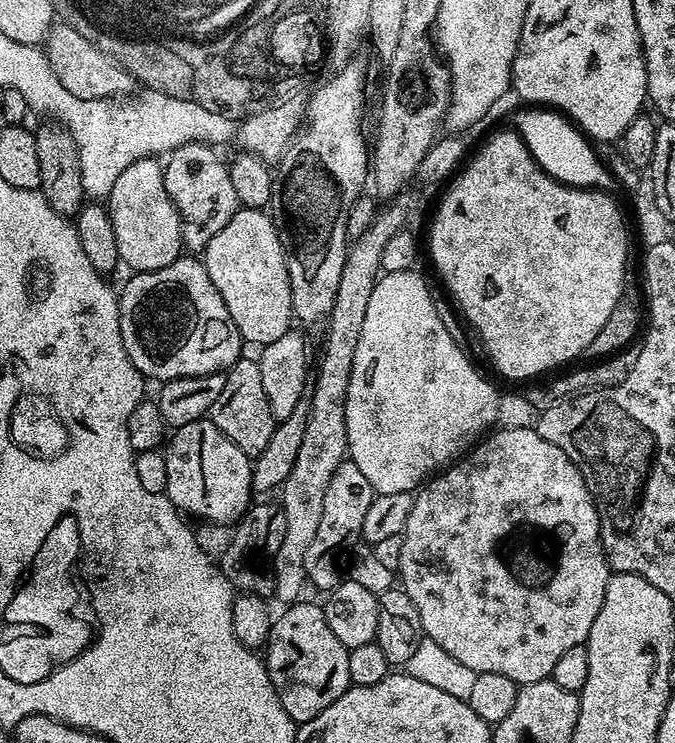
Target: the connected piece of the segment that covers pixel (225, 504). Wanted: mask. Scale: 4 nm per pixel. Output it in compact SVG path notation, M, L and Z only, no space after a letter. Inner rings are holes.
M211 419L190 422L190 426L175 429L167 441L164 457L168 487L166 495L181 513L209 520L212 524L231 525L239 521L253 503L253 461L238 450L238 446L234 446L234 442L230 442L230 438L226 438L226 434L222 434Z

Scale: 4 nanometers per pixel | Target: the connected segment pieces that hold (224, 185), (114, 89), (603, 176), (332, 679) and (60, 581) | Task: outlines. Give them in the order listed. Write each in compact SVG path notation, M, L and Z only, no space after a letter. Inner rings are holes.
M211 144L178 146L167 157L168 164L166 160L163 165L166 192L180 215L184 247L192 254L203 253L210 238L214 238L241 207L238 194L234 192L234 182L230 182L228 164L216 152L219 151Z
M63 22L57 23L46 37L46 55L50 66L56 75L57 85L65 88L68 96L77 96L87 100L106 100L109 98L124 98L133 91L132 76L98 46L92 45L78 34L77 30Z
M528 106L525 112L516 116L515 131L520 133L530 154L538 166L548 176L553 176L559 184L568 184L571 188L591 188L606 193L613 191L616 180L608 173L606 165L595 152L593 141L585 136L567 116L544 106Z
M297 602L287 605L283 609L284 613L281 616L279 613L273 619L270 638L266 645L266 653L268 652L266 663L270 682L282 702L286 714L290 714L290 718L298 726L306 723L310 718L322 714L322 710L326 710L326 706L330 706L330 702L342 698L342 694L352 684L348 649L342 646L342 642L338 642L338 638L334 638L330 626L326 626L326 614L323 607L319 603L304 603Z
M62 520L52 534L48 536L44 548L40 550L32 576L28 580L28 584L24 586L24 590L16 596L16 600L10 606L8 618L10 620L18 620L18 622L38 622L38 624L46 624L52 628L60 628L64 634L60 642L64 642L66 638L74 640L76 644L72 644L74 648L80 648L88 636L86 628L78 622L74 622L72 618L68 618L68 608L72 604L72 586L68 582L68 564L72 562L72 558L76 556L78 550L78 536L76 536L76 526L72 520Z

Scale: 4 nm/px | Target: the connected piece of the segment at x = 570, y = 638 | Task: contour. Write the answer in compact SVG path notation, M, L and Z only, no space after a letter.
M500 428L493 431L485 435L467 454L447 465L439 474L433 475L413 495L410 518L406 518L402 535L404 541L398 580L404 592L410 594L410 602L418 606L418 618L422 618L425 637L438 642L446 654L458 658L458 662L470 666L470 670L503 674L517 686L529 684L549 679L558 658L562 658L570 646L587 645L590 626L594 626L594 618L598 618L598 610L602 610L602 598L606 594L610 575L604 547L600 545L600 516L596 513L596 504L592 501L590 490L576 463L565 452L558 450L554 442L546 442L546 438L542 438L542 434L538 434L535 428Z

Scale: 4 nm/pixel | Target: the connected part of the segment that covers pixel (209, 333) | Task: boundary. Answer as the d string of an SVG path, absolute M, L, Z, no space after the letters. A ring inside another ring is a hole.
M181 258L170 266L162 266L162 270L129 275L124 289L121 287L118 292L120 333L124 349L130 362L134 362L141 376L149 381L163 382L174 378L224 372L242 356L240 352L242 341L238 334L238 326L234 326L234 318L230 318L230 310L226 310L222 294L214 290L214 282L210 282L210 274L206 274L204 263L196 258L188 259L192 260Z

